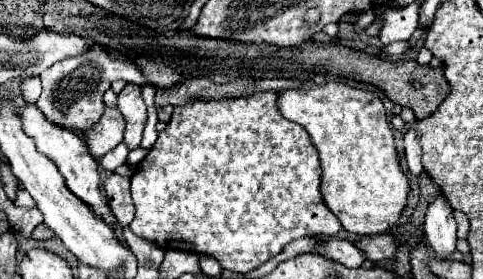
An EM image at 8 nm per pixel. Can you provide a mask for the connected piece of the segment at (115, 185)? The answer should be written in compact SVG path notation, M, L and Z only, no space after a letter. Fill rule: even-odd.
M111 175L105 179L103 189L107 195L109 207L111 207L113 215L117 217L117 223L121 227L127 227L135 217L135 205L131 201L131 193L129 193L129 177Z

